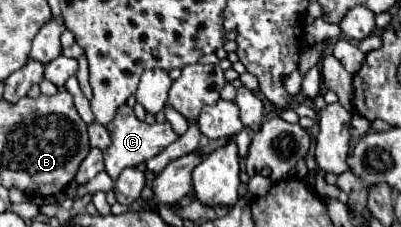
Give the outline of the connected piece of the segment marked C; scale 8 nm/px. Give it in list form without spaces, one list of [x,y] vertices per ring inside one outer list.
[[[121,105],[117,109],[117,115],[107,125],[107,131],[111,135],[111,147],[107,147],[103,151],[103,155],[105,155],[105,171],[109,173],[111,179],[117,179],[123,169],[137,167],[139,163],[145,163],[147,159],[159,155],[167,145],[171,145],[173,141],[179,139],[179,135],[173,131],[169,121],[149,125],[145,121],[139,121],[133,113],[133,107],[129,107],[129,105]]]

